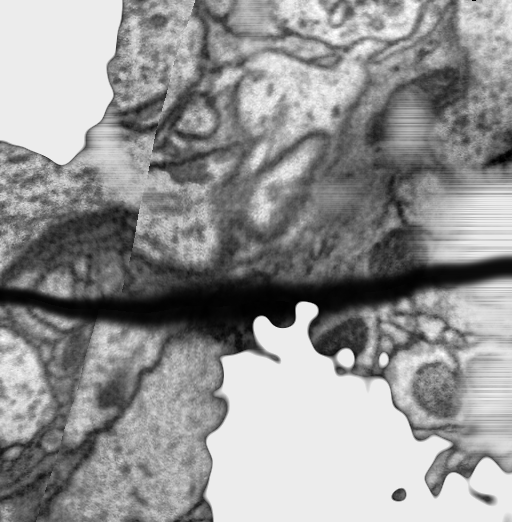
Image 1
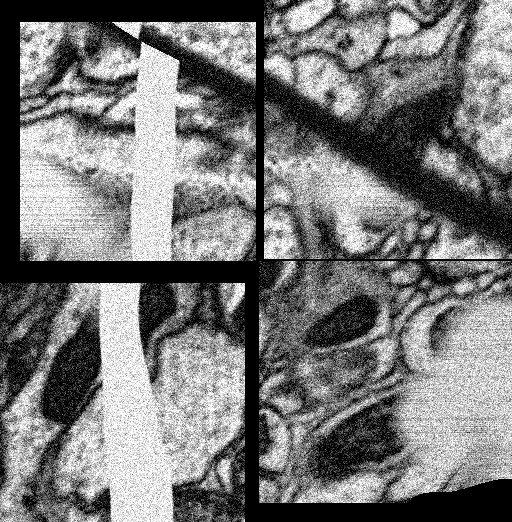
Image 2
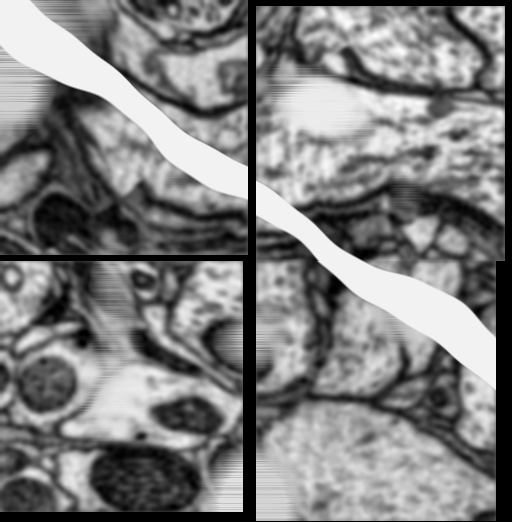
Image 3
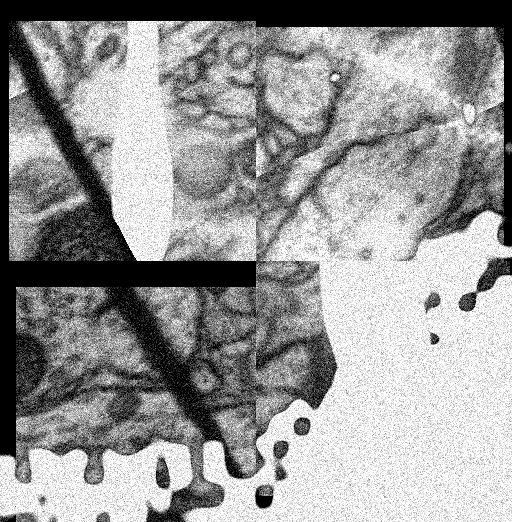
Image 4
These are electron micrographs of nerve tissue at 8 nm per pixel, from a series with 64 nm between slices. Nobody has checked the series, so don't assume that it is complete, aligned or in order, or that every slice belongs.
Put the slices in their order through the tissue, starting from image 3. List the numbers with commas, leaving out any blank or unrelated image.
3, 4, 1, 2

